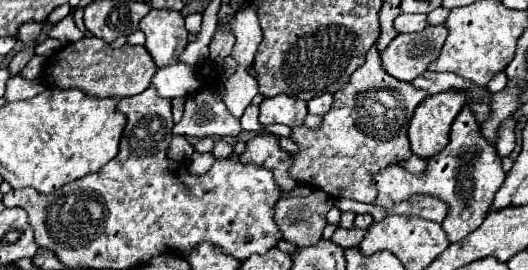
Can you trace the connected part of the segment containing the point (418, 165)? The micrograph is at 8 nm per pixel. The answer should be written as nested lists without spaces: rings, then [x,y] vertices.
[[[412,155],[407,161],[402,163],[402,166],[412,174],[418,174],[426,168],[426,161]]]

